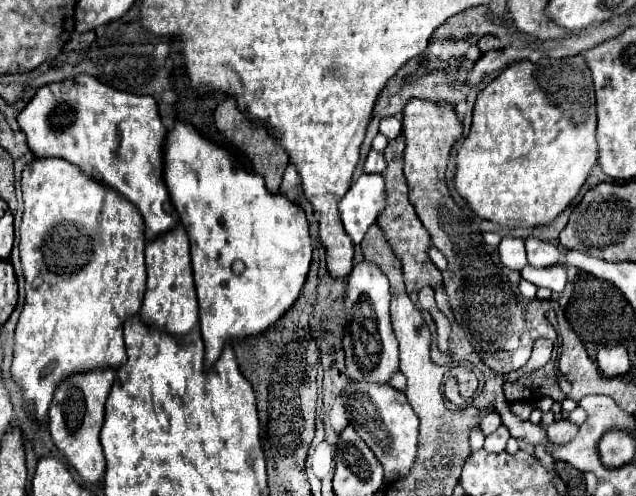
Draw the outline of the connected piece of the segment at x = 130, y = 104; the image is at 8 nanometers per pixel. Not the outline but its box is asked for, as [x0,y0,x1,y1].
[17,75,179,239]

